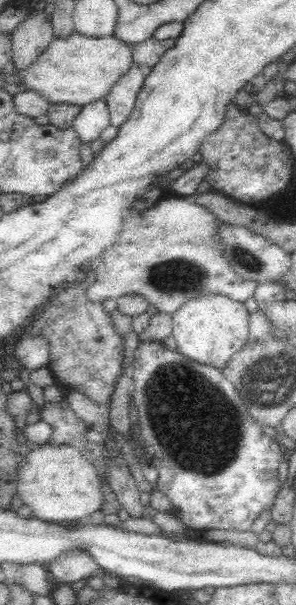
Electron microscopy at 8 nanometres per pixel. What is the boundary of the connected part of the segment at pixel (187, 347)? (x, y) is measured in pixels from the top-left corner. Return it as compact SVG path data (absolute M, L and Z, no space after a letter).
M206 293L198 299L190 299L172 315L171 335L176 339L176 350L192 361L222 370L248 339L249 315L242 302L234 301L227 295Z

